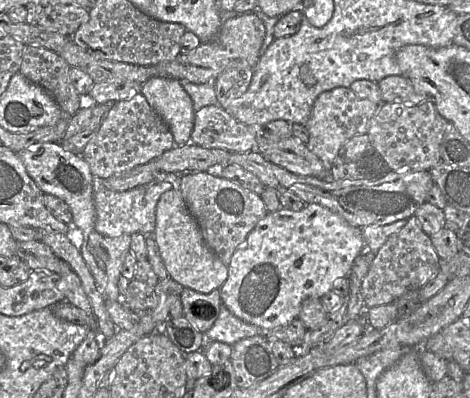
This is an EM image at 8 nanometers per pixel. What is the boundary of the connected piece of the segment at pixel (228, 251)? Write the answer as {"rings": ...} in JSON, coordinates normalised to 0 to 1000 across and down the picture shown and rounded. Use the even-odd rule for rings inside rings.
{"rings":[[[438,430],[385,440],[381,477],[428,578],[438,616],[485,668],[504,623],[568,540],[564,510],[553,490]]]}

